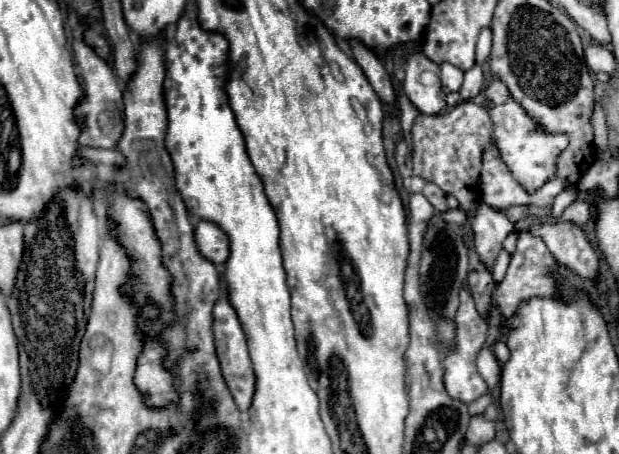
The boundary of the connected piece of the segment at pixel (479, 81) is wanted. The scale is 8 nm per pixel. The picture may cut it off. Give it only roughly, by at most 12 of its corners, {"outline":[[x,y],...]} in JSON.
{"outline":[[479,65],[465,71],[459,89],[461,99],[471,99],[469,91],[483,89],[483,71]]}

